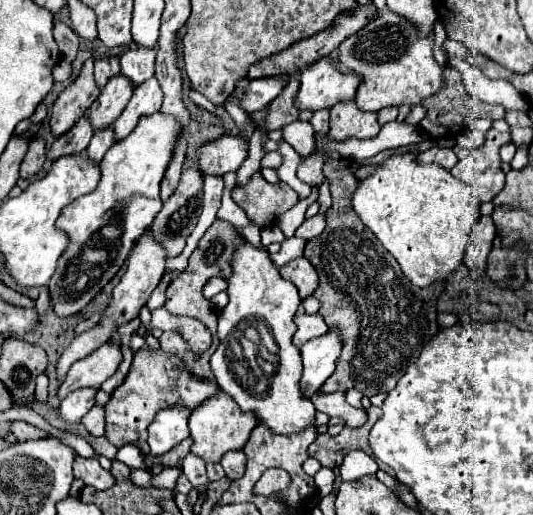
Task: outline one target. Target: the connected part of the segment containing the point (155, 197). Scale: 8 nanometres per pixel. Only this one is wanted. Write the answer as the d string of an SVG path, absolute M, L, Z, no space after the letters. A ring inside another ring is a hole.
M157 111L155 115L143 115L143 119L139 119L137 127L127 135L127 139L117 141L105 153L103 161L99 163L101 181L99 181L97 189L75 199L71 205L67 205L63 209L63 213L57 221L57 227L69 235L71 243L69 243L67 251L61 255L55 275L47 283L47 287L51 291L51 303L59 317L79 313L113 279L113 275L121 269L123 261L127 259L135 241L143 235L143 231L153 223L155 215L161 211L161 207L163 207L161 197L159 197L161 181L173 159L173 151L181 137L181 131L183 131L183 127L173 115L167 115L161 111ZM107 225L115 225L115 237L119 237L117 249L111 249L111 259L107 263L99 265L97 275L85 287L81 287L81 289L65 287L67 267L81 255L81 251L85 247L97 243L95 239L101 237L101 229Z

